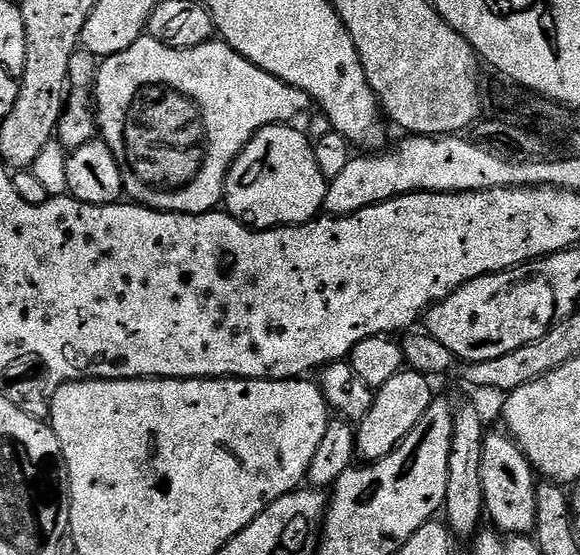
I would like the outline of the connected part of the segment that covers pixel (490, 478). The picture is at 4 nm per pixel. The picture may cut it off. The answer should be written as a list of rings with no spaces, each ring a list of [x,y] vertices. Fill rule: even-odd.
[[[487,432],[484,439],[484,453],[480,455],[480,483],[484,483],[484,510],[485,516],[494,520],[493,528],[502,535],[530,535],[533,534],[536,523],[536,491],[538,485],[536,470],[526,456],[522,454],[522,448],[517,441],[510,436],[509,432],[502,433]]]

